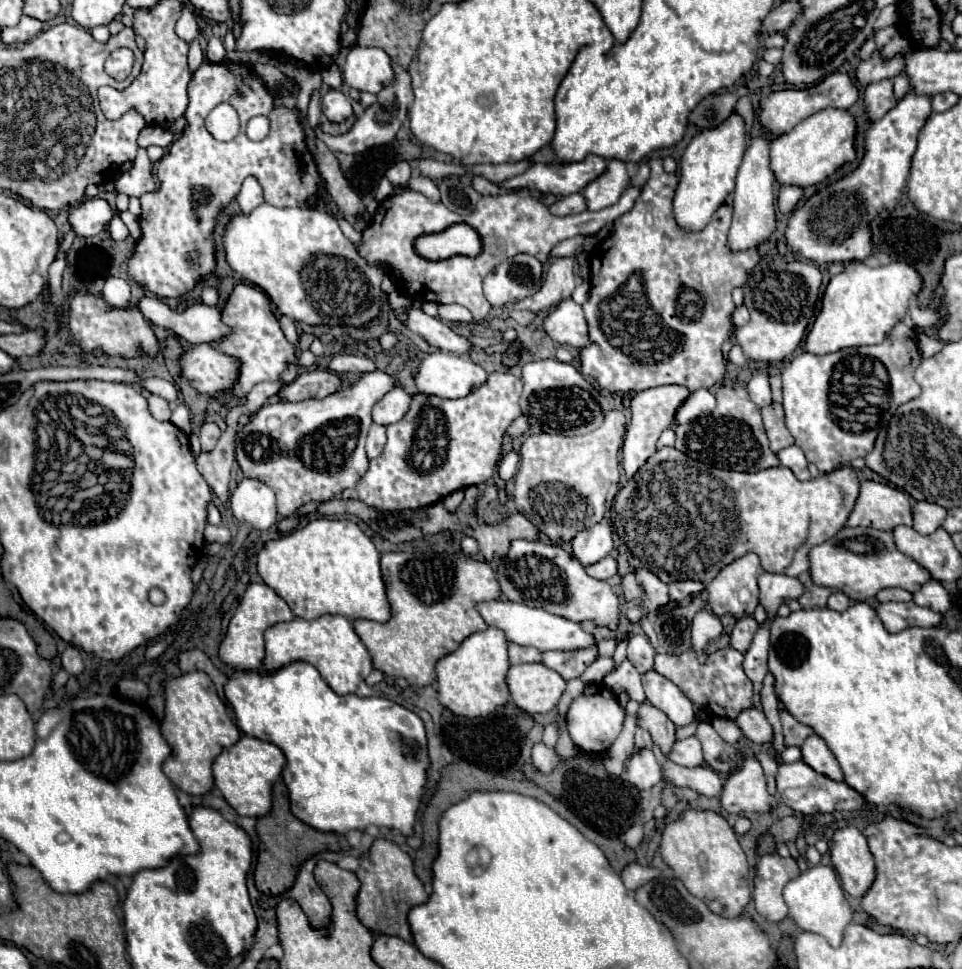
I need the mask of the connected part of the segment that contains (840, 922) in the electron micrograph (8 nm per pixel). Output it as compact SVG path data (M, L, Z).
M814 865L806 873L798 875L784 887L784 901L790 909L790 919L802 929L810 933L822 935L832 947L840 947L842 943L842 931L852 921L852 909L848 905L848 899L840 887L838 875L832 867Z

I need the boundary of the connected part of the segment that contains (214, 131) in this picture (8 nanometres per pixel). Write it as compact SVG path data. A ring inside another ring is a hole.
M220 103L206 117L206 129L218 141L230 141L238 135L238 115L228 103Z

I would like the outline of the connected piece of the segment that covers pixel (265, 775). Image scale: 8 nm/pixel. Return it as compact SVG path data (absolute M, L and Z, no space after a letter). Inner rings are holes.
M242 735L232 749L222 751L214 761L212 765L214 785L220 789L224 799L236 809L238 815L262 817L272 807L270 803L272 783L280 777L284 763L286 763L284 753L274 743Z

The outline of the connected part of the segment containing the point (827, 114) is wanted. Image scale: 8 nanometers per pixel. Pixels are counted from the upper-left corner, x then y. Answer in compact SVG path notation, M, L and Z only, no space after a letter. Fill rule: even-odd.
M822 109L770 143L770 169L782 185L810 187L822 183L842 165L856 159L856 131L856 117L850 111Z

